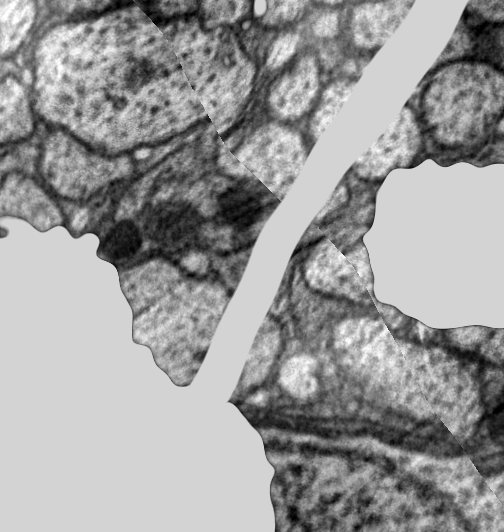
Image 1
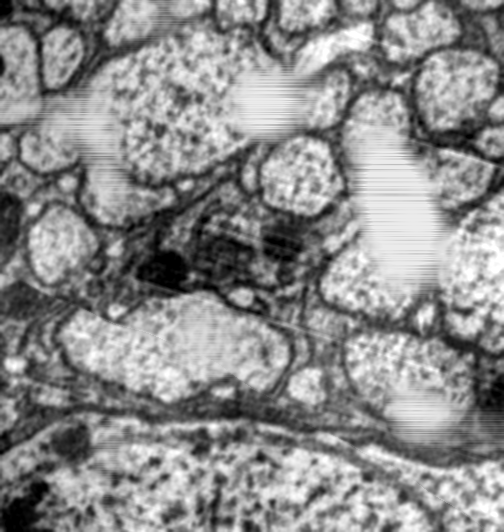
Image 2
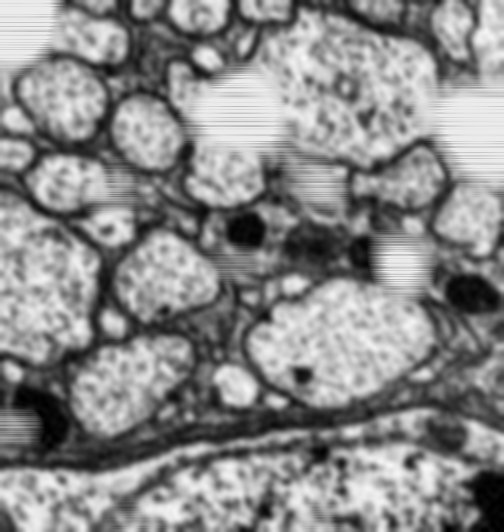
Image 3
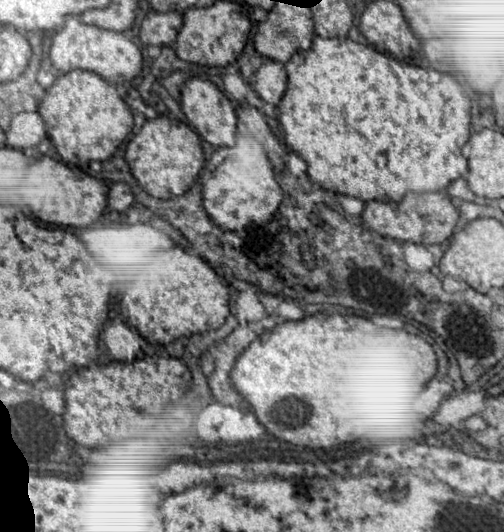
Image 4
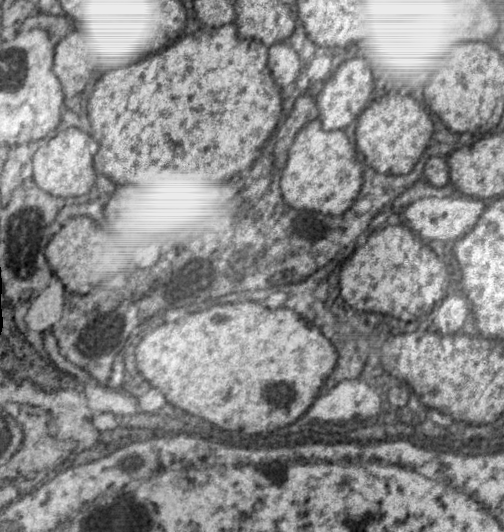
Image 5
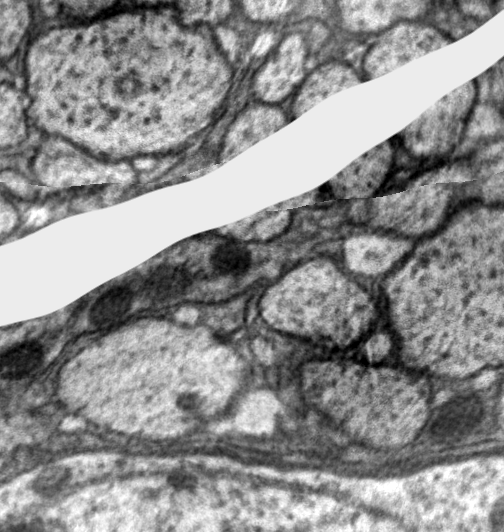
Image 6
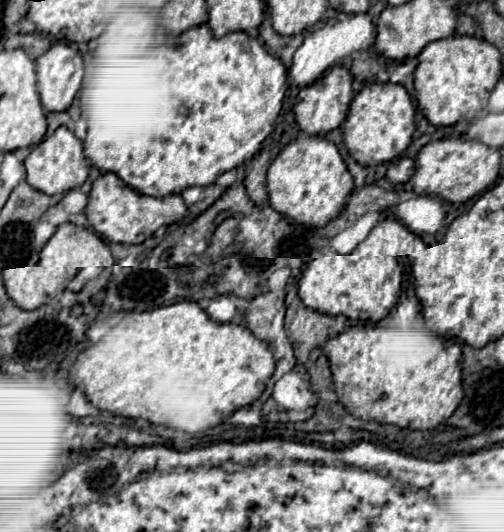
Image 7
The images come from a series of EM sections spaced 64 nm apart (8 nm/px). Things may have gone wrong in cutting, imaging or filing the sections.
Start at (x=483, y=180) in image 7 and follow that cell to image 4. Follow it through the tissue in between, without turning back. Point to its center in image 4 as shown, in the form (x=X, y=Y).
(x=60, y=194)

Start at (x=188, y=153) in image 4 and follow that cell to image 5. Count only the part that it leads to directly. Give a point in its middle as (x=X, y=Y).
(x=392, y=134)

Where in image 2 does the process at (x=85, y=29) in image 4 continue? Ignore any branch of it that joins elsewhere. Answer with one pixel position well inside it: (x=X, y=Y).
(x=406, y=37)

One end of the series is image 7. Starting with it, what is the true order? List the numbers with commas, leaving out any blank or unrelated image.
7, 2, 1, 3, 6, 5, 4

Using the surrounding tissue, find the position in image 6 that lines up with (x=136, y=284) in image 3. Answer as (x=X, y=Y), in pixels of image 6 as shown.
(x=349, y=312)

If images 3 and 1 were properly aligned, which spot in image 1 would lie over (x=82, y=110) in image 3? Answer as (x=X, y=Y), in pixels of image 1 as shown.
(x=449, y=114)

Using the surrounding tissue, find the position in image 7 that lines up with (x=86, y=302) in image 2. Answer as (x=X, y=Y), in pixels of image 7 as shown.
(x=68, y=324)

